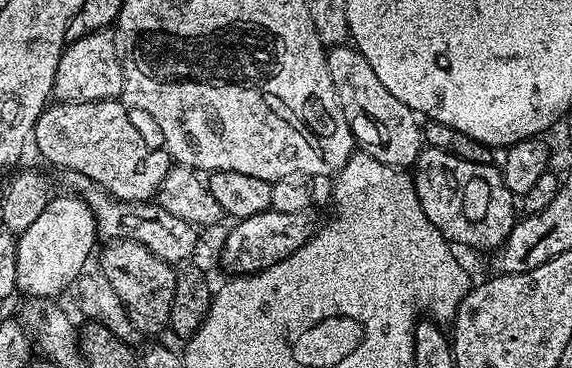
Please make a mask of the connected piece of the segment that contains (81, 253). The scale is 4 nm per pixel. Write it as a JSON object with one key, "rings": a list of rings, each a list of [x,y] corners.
{"rings":[[[70,193],[56,194],[37,216],[37,221],[17,236],[16,292],[24,291],[32,300],[54,300],[63,290],[70,288],[84,274],[91,250],[97,244],[95,218],[87,202]]]}

